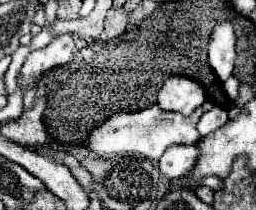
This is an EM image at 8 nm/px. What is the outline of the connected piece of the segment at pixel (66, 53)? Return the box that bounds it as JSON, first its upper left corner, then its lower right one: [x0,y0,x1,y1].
[21,35,75,83]

